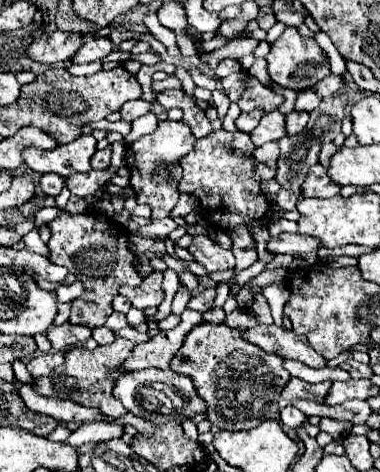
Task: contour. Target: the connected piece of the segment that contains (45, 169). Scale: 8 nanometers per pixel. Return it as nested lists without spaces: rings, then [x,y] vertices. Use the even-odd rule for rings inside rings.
[[[81,135],[73,143],[59,145],[55,149],[37,149],[27,147],[23,151],[25,165],[35,173],[57,173],[61,177],[69,177],[77,171],[89,171],[89,159],[95,153],[95,137]]]

